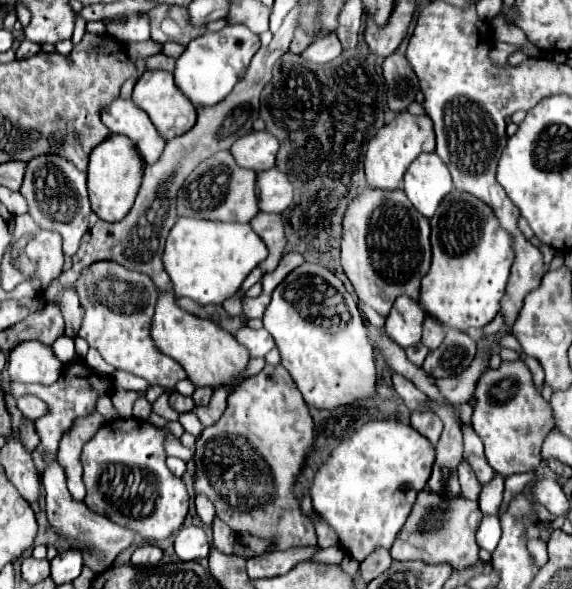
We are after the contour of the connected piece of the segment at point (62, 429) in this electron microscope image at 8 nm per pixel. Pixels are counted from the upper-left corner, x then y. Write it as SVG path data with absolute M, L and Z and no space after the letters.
M75 362L75 364L65 366L63 376L61 376L55 384L51 384L51 386L41 386L41 384L15 384L15 386L11 388L11 394L13 394L15 398L21 398L21 396L25 396L25 394L31 394L31 396L41 398L41 400L47 402L47 406L49 406L49 412L47 412L45 416L41 416L41 418L35 420L37 432L39 432L39 436L41 436L41 444L39 444L39 448L33 452L33 456L35 456L35 464L37 464L39 472L43 472L43 468L45 468L41 454L45 454L45 456L55 456L57 450L59 450L59 440L61 440L61 436L69 430L69 426L73 424L73 420L79 418L79 416L91 414L91 412L95 410L95 400L97 400L99 396L103 396L107 390L111 390L111 386L113 386L113 384L109 382L109 378L93 372L87 364L77 364L77 362Z

